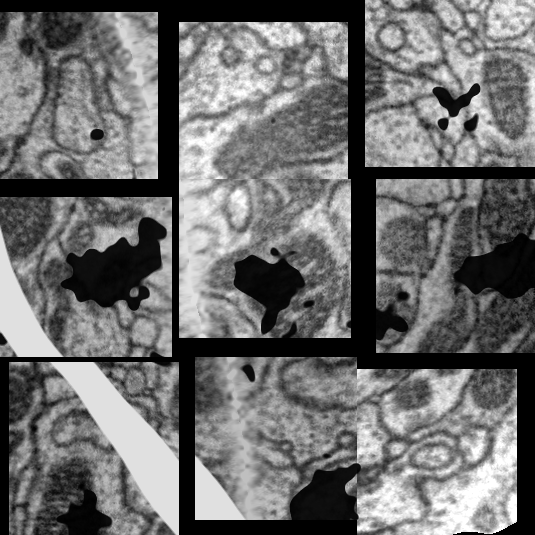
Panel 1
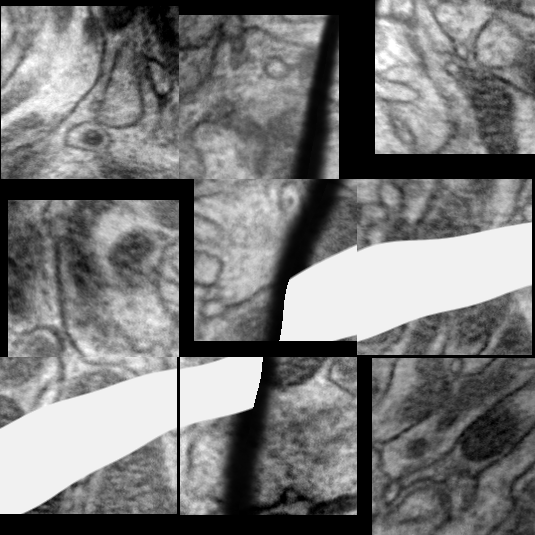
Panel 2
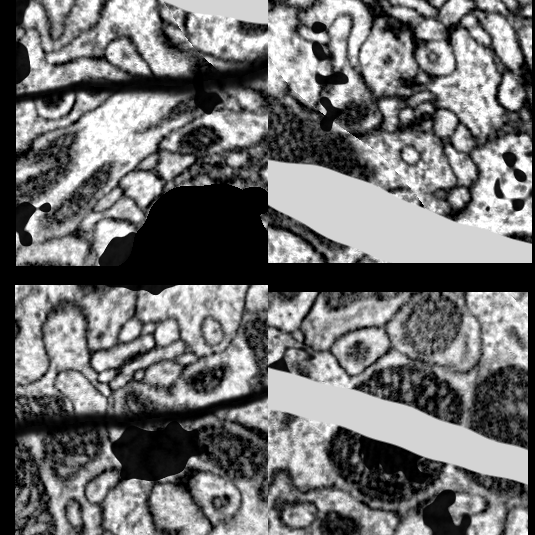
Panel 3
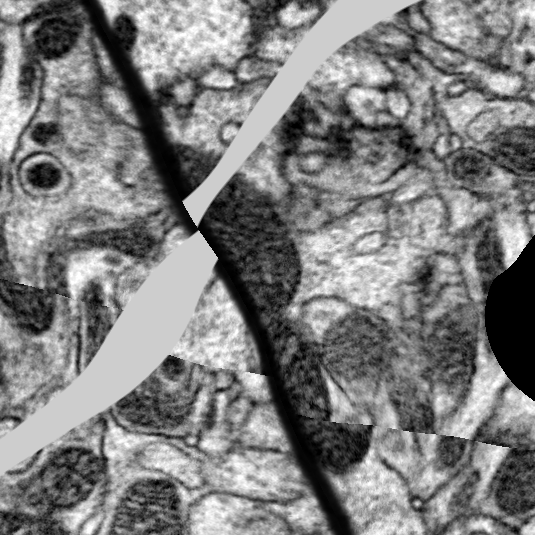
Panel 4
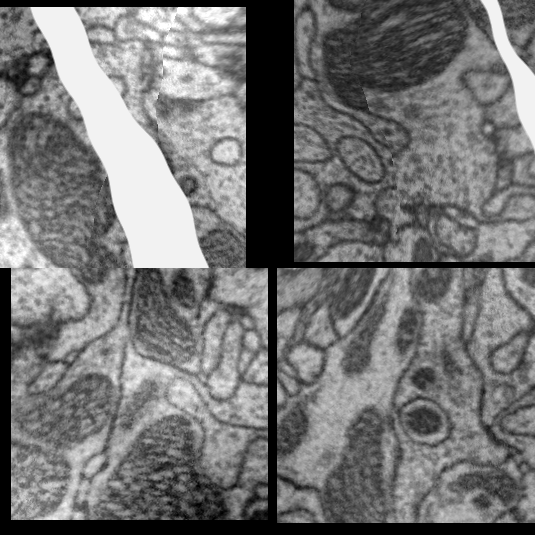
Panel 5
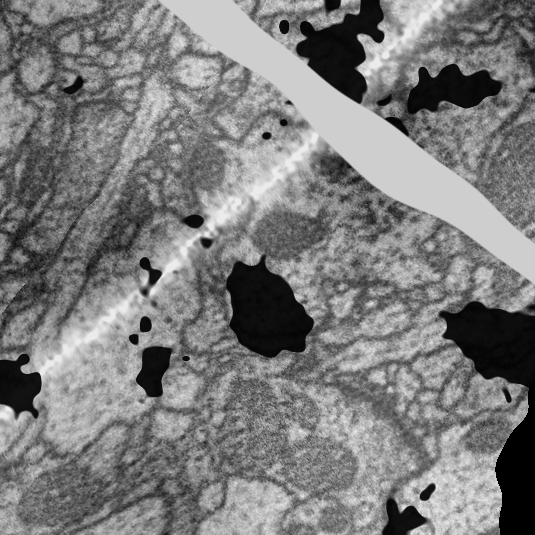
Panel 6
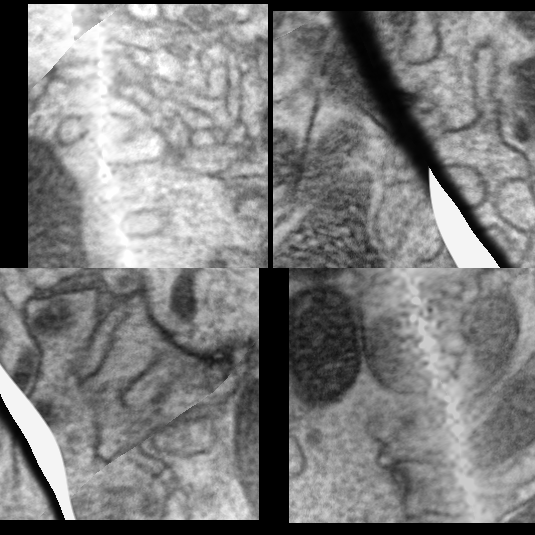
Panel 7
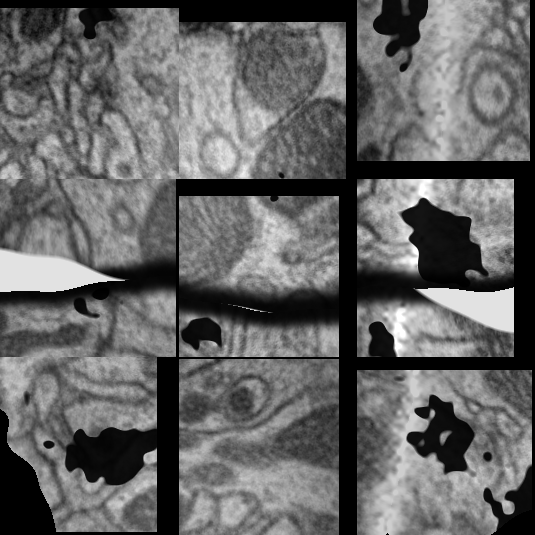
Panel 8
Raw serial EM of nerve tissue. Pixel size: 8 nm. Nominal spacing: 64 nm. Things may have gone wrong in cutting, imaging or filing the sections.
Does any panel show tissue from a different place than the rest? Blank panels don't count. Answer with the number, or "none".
6

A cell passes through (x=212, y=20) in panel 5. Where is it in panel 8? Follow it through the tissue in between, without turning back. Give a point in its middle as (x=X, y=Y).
(x=51, y=149)

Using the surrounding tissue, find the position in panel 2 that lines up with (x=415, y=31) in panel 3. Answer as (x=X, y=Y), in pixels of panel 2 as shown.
(x=401, y=19)

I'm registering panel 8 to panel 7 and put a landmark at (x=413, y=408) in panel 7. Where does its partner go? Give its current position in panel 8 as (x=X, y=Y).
(x=331, y=30)

